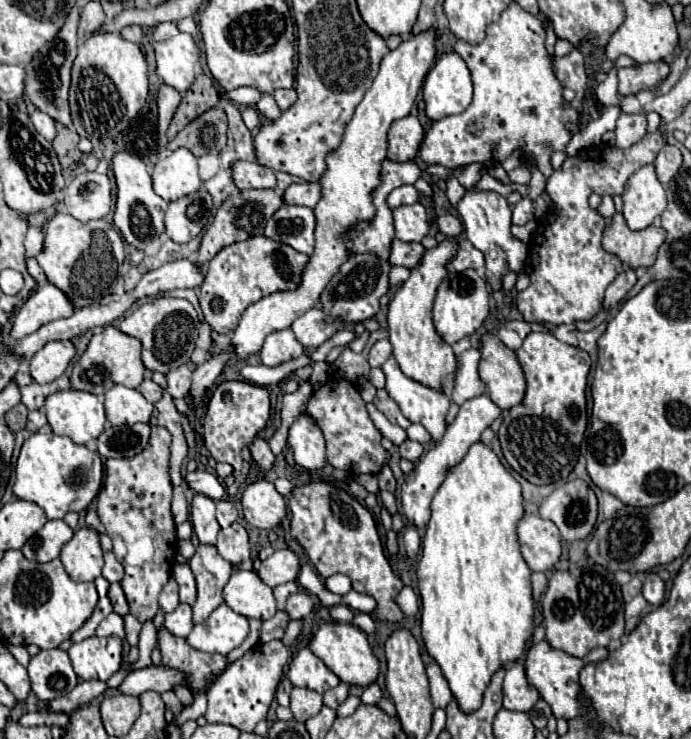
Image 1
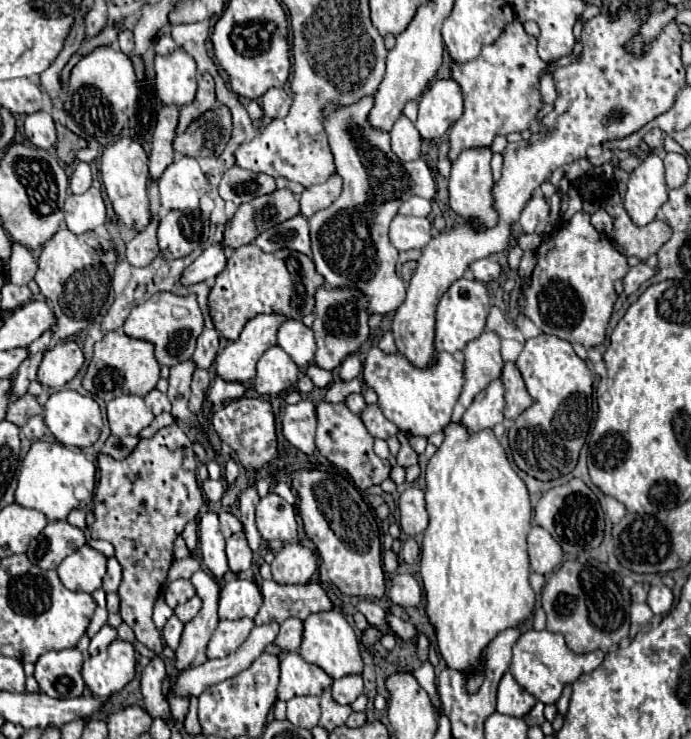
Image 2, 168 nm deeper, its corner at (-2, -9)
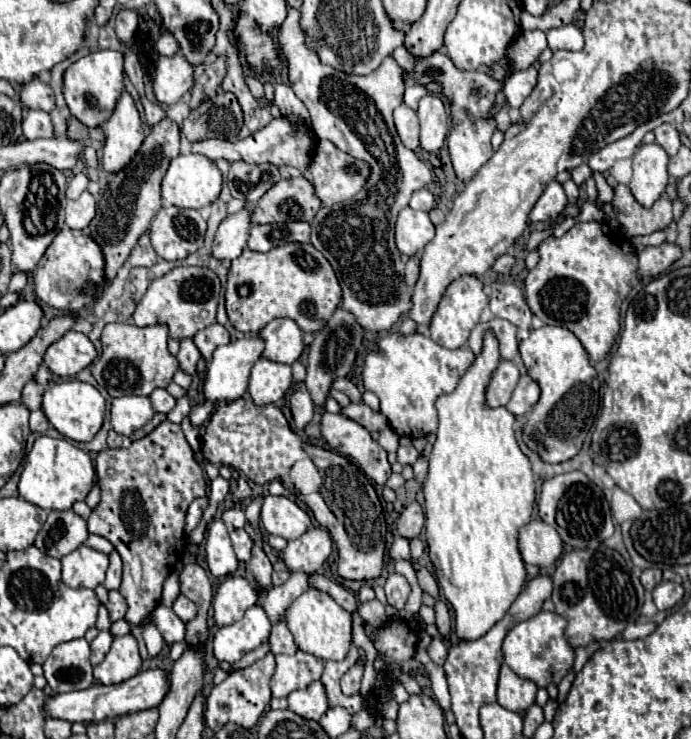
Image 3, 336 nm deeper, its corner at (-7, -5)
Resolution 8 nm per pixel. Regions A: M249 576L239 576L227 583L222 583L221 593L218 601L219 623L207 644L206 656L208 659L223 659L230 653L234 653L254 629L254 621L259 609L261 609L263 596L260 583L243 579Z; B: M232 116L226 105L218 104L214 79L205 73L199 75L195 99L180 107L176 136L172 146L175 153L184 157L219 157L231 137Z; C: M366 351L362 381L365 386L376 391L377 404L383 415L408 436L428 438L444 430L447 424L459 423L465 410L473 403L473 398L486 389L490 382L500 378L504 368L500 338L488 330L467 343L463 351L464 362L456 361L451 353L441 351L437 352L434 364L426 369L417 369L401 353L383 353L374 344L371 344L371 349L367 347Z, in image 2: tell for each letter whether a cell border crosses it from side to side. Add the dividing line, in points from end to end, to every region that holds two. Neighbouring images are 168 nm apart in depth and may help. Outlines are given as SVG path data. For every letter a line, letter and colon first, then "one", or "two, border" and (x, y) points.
A: two, border (220, 620), (244, 617), (252, 620)
B: two, border (218, 105), (203, 112), (183, 132), (176, 135)
C: two, border (464, 362), (463, 383), (451, 411), (450, 423)

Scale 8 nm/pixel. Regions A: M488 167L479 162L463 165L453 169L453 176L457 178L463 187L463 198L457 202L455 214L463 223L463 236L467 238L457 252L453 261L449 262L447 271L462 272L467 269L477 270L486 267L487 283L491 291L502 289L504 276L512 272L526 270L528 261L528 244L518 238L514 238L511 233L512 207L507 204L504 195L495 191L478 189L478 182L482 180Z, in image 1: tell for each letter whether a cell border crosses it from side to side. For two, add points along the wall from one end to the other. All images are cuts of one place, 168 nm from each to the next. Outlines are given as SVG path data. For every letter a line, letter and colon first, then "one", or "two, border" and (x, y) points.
A: two, border (467, 243), (469, 242), (474, 245), (483, 254), (485, 266)

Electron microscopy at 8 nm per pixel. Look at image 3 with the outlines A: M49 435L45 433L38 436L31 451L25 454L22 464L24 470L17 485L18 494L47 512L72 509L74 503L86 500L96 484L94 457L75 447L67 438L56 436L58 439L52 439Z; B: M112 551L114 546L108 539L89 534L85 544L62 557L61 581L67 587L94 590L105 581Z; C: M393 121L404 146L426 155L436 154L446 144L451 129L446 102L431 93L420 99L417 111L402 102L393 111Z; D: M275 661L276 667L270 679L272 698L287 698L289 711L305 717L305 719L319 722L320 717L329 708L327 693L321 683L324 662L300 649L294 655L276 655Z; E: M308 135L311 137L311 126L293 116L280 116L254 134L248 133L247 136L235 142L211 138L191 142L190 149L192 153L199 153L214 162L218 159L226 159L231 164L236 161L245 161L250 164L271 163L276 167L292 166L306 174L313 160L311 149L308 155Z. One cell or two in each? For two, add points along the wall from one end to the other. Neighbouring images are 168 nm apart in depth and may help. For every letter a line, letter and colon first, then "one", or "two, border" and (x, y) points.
A: one
B: two, border (85, 544), (97, 550), (108, 555)
C: two, border (417, 111), (419, 126), (418, 147), (420, 150)
D: two, border (320, 680), (316, 679), (304, 688), (290, 692), (287, 698)
E: one

